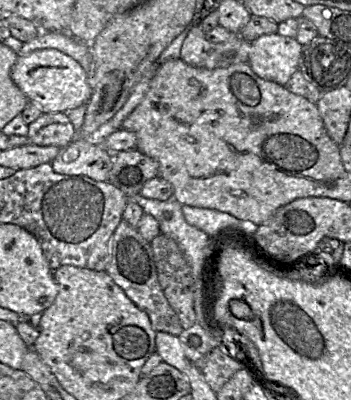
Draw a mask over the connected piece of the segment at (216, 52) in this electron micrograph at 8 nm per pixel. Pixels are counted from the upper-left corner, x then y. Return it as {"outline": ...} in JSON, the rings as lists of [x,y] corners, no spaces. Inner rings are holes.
{"outline":[[[195,22],[187,27],[179,58],[193,67],[213,70],[247,63],[250,47],[251,43],[240,36],[226,43],[211,43],[206,39],[202,23]]]}

